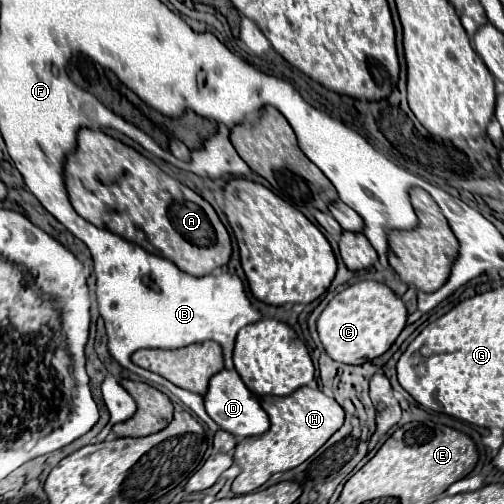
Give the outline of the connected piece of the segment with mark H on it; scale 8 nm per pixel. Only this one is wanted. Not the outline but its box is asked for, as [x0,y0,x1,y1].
[231,387,345,495]

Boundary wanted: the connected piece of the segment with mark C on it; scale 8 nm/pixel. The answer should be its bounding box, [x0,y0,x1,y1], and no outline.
[317,281,407,365]

